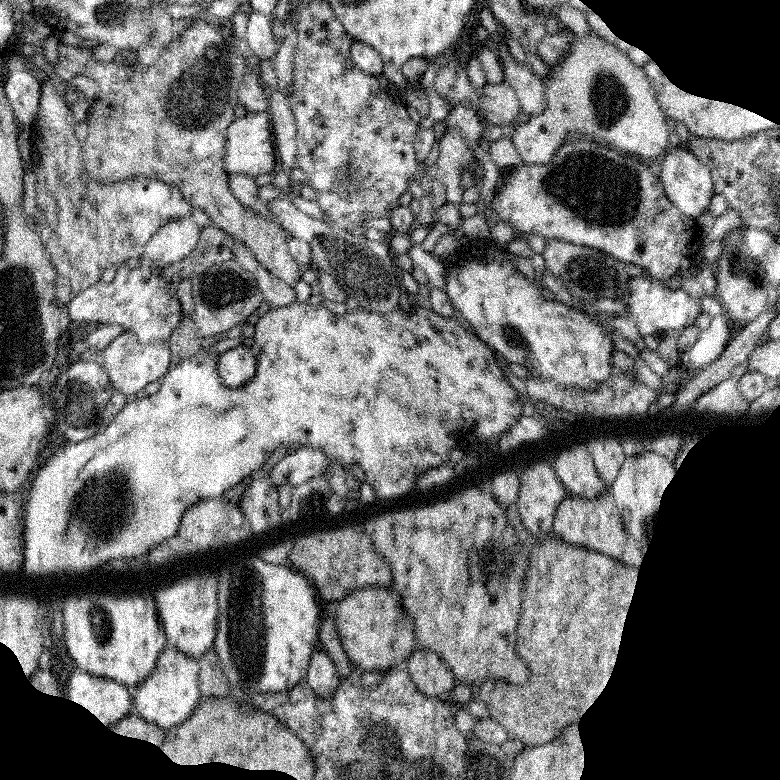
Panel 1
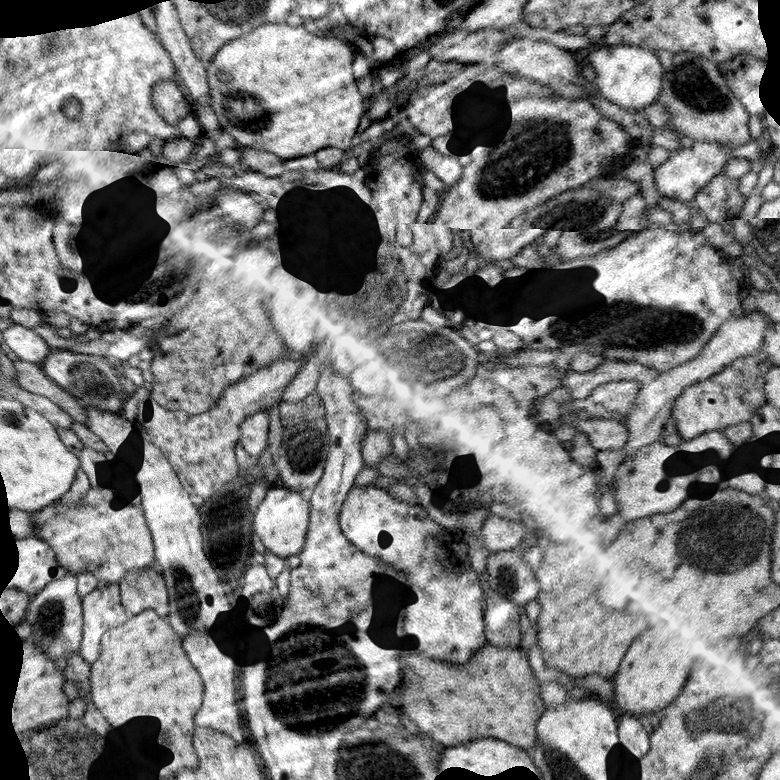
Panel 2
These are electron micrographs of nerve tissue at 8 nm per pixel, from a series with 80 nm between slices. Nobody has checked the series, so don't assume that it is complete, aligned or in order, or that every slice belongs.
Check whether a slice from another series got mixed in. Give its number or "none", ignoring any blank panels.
none

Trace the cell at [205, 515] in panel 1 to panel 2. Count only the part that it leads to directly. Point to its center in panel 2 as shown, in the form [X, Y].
[499, 696]

